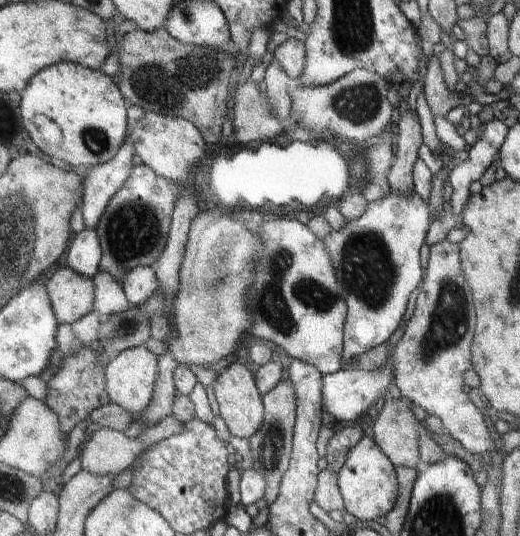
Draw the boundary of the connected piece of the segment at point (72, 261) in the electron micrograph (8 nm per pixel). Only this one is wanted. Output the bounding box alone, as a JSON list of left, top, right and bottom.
[68,228,103,278]

